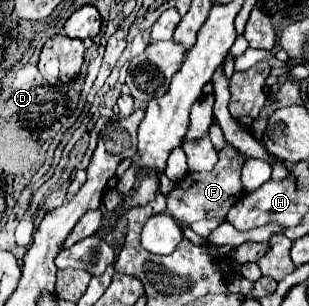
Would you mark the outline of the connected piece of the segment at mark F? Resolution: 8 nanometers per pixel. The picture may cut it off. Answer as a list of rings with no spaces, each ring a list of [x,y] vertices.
[[[225,143],[225,147],[219,151],[219,161],[211,171],[201,173],[187,173],[167,195],[167,211],[171,217],[175,217],[181,225],[191,225],[201,219],[215,219],[215,221],[227,221],[227,213],[233,207],[233,203],[245,195],[245,187],[241,183],[241,167],[249,157],[241,153],[237,147]]]

